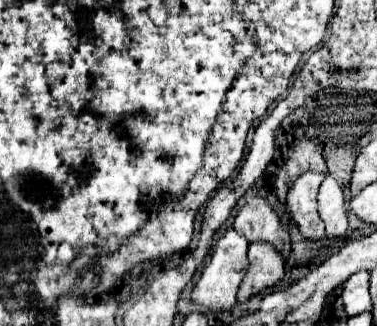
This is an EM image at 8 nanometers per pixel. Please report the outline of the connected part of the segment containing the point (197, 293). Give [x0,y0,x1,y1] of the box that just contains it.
[192,227,248,309]

